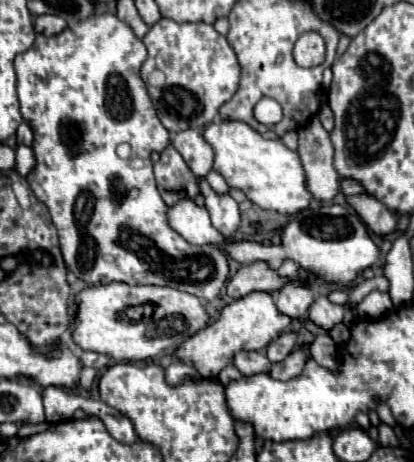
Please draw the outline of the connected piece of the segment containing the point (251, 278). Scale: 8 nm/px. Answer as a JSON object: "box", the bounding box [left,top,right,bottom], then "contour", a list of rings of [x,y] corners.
{"box":[228,261,288,299],"contour":[[[256,261],[252,265],[242,265],[238,273],[228,281],[228,297],[240,299],[248,293],[262,291],[262,293],[278,293],[288,281],[278,275],[278,271],[270,269],[268,263]]]}

